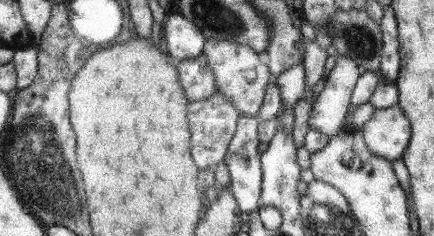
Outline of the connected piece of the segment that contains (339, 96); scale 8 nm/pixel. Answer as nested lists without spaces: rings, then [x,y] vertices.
[[[338,54],[334,68],[316,97],[309,117],[309,128],[316,128],[332,139],[343,130],[346,112],[360,74],[354,58]]]

